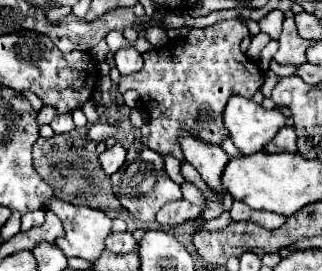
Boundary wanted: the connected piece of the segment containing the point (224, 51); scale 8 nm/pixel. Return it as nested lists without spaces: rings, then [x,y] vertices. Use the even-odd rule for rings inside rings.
[[[222,20],[206,28],[190,28],[180,46],[160,46],[144,52],[144,68],[120,78],[120,92],[136,90],[144,112],[150,116],[150,134],[140,138],[144,146],[166,156],[172,154],[186,162],[178,142],[182,130],[190,132],[204,144],[220,146],[230,134],[222,126],[222,114],[232,94],[252,98],[262,86],[262,72],[248,56],[242,56],[240,42],[248,36],[248,26],[240,20]]]

